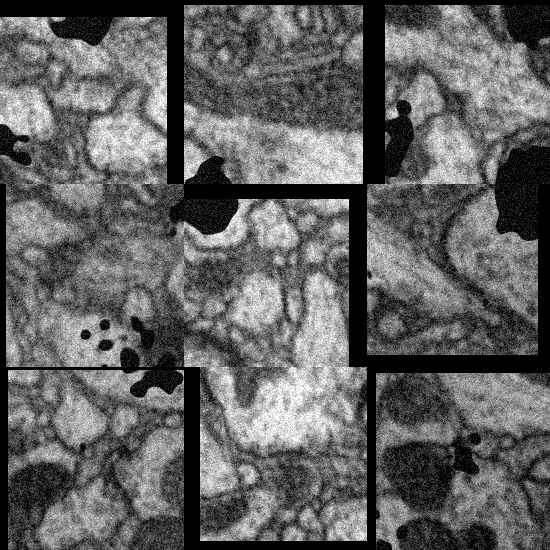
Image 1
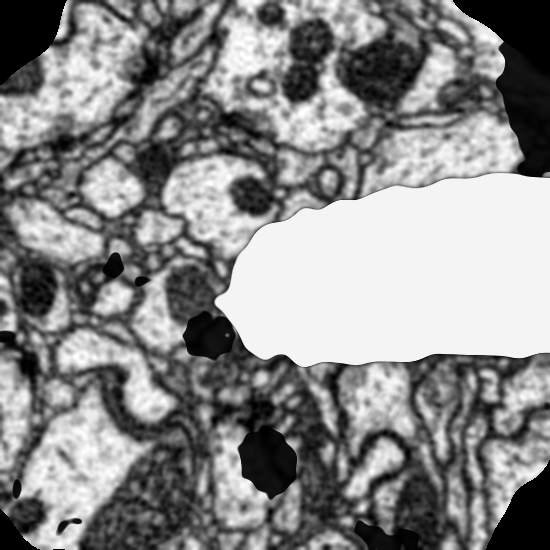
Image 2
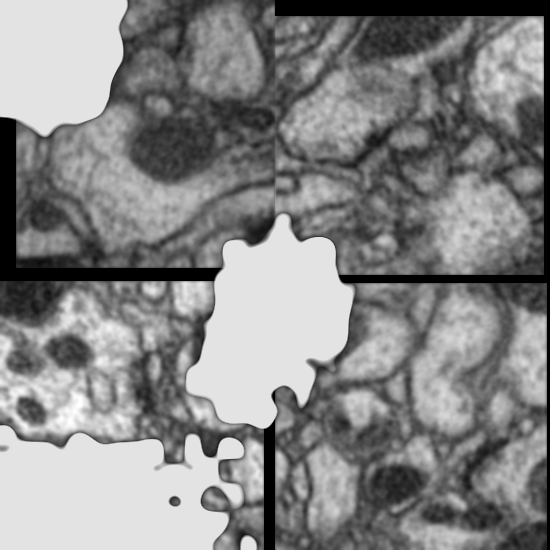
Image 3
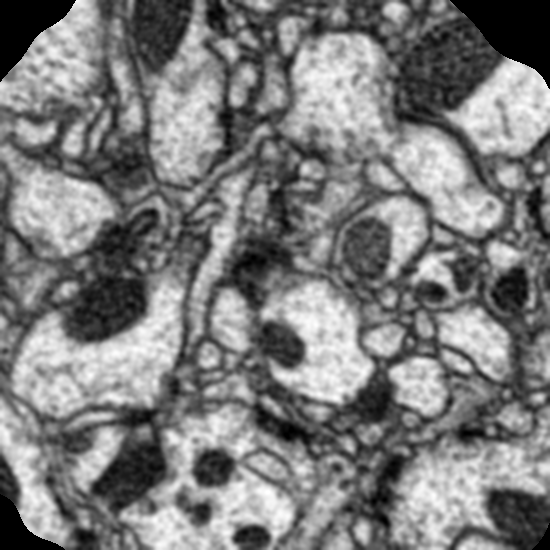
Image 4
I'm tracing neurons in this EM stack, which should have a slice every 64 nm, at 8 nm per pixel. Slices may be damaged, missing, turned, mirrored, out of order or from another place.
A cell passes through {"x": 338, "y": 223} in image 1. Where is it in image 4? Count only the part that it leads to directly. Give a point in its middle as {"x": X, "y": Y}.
{"x": 408, "y": 302}

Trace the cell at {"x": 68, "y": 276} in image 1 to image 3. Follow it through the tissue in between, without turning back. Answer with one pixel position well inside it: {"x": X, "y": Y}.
{"x": 148, "y": 70}

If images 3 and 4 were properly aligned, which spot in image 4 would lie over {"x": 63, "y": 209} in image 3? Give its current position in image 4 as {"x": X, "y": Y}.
{"x": 85, "y": 420}

